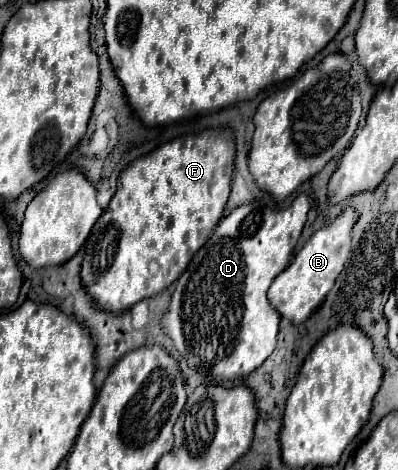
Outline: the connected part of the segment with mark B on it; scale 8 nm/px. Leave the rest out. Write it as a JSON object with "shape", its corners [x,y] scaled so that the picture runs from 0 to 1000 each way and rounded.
{"shape":[[[869,440],[824,483],[789,496],[774,517],[739,543],[734,560],[683,598],[673,615],[673,640],[678,649],[688,649],[688,657],[698,657],[709,674],[734,683],[739,691],[754,691],[814,640],[884,534],[884,483],[894,479],[894,470],[899,453],[884,440]]]}

